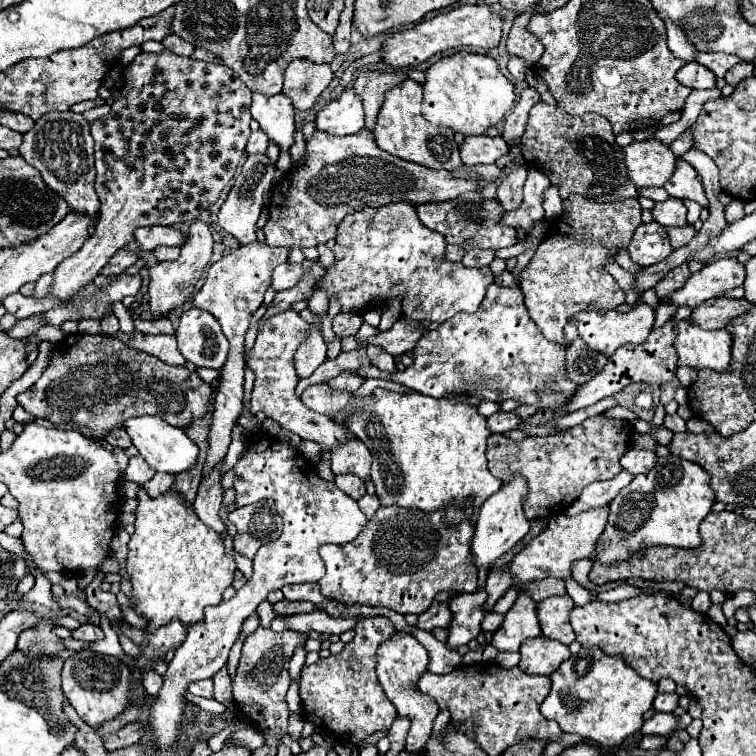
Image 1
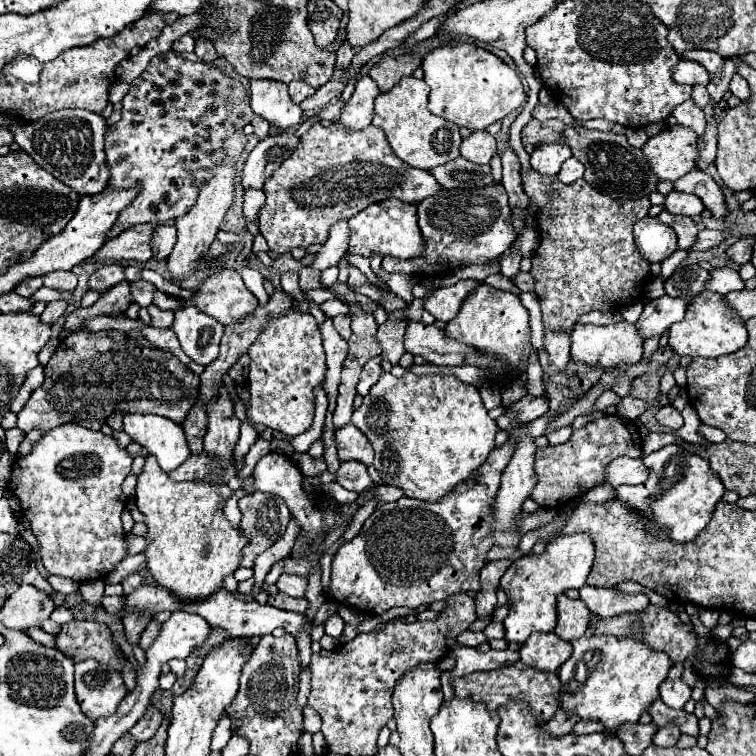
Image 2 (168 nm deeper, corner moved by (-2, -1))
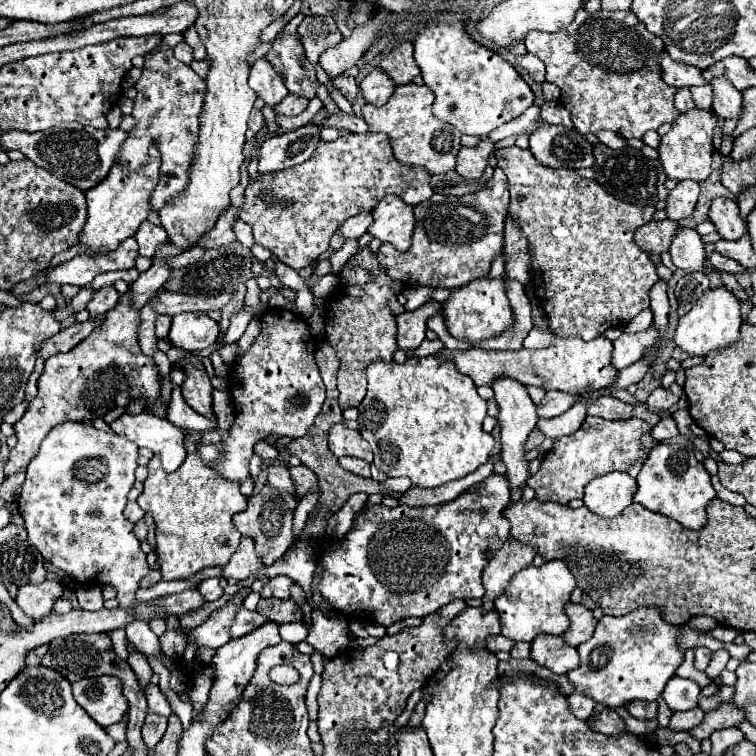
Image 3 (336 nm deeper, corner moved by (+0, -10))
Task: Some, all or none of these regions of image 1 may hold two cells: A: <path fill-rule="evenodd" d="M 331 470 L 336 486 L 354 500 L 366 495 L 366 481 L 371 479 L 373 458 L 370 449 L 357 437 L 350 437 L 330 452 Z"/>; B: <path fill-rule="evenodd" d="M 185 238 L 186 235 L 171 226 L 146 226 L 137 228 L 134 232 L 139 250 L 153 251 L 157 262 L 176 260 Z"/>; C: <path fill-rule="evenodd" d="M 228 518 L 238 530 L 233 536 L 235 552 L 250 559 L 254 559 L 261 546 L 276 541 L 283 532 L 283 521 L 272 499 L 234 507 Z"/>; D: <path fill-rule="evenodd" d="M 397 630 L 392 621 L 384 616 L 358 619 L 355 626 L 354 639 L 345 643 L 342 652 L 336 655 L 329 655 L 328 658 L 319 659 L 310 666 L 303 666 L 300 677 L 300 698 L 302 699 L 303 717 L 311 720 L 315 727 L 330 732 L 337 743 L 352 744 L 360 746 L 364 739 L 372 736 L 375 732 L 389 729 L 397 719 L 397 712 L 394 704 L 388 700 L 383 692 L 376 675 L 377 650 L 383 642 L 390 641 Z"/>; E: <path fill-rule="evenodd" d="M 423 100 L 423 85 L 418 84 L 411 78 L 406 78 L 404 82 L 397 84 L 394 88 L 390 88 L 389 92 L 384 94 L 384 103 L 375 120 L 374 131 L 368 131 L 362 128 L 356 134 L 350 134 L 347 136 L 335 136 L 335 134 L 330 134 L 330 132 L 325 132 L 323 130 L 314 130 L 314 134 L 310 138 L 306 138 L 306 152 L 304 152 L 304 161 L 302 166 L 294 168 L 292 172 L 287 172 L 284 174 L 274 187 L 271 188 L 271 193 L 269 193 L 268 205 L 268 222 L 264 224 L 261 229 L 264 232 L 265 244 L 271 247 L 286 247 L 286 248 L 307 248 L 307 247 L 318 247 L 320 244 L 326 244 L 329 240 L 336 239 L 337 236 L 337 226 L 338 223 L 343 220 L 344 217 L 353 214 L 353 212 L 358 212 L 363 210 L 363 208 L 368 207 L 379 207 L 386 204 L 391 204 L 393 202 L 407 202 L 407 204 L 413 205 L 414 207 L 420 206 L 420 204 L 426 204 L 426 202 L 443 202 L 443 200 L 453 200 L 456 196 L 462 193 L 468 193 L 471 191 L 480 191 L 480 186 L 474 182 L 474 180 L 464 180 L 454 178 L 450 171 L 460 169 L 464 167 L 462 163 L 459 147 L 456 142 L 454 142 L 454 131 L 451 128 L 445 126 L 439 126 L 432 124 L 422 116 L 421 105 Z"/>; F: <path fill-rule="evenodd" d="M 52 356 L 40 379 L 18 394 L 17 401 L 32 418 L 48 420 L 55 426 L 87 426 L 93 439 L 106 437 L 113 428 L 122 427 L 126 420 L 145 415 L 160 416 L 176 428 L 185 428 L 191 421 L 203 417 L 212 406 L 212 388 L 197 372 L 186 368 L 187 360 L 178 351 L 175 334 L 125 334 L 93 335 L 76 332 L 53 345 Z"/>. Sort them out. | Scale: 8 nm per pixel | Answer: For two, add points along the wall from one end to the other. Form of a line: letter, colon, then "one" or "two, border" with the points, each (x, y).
A: two, border (335, 475), (340, 472), (353, 472), (365, 481)
B: two, border (180, 247), (177, 245), (160, 244), (153, 251)
C: one
D: one
E: two, border (373, 131), (375, 143), (387, 153), (426, 167), (449, 171)
F: two, border (111, 335), (116, 336), (127, 346), (155, 355), (166, 363), (184, 366)

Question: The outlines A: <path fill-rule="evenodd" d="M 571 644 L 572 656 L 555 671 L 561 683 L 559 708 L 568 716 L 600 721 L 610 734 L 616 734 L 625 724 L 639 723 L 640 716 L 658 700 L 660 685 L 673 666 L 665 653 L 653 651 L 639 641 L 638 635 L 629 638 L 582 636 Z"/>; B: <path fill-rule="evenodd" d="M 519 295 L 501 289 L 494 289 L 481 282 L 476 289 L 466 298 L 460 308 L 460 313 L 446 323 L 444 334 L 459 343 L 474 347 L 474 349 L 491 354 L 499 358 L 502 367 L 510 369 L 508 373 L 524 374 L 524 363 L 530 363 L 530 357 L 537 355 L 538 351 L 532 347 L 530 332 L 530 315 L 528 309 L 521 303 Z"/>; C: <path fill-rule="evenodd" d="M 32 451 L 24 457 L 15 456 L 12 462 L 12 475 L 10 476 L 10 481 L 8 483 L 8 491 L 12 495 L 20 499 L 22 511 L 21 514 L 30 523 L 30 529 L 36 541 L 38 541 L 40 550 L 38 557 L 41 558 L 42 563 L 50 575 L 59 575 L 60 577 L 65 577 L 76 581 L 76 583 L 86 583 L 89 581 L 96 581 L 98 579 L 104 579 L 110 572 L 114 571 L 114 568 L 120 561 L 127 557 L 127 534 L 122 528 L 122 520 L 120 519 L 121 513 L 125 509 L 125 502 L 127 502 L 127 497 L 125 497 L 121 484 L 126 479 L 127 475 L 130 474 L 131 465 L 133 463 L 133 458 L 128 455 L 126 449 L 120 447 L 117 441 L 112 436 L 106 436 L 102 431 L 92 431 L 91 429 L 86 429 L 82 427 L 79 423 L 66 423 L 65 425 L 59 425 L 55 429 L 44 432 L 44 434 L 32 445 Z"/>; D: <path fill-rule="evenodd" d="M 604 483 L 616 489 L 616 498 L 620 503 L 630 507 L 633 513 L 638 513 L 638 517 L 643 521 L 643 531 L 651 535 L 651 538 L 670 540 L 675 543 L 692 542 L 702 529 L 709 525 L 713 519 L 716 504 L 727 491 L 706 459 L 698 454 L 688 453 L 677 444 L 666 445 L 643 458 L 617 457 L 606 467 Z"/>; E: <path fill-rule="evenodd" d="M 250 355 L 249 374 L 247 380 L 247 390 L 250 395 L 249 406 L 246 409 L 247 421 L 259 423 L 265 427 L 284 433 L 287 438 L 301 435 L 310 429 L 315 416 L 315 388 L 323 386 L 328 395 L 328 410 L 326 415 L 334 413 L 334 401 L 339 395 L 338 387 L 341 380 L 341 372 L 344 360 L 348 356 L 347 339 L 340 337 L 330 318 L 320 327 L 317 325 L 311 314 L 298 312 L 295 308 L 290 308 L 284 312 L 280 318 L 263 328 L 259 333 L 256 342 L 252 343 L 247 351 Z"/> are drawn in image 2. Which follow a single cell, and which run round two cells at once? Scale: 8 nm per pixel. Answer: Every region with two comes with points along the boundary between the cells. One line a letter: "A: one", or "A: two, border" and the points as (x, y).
A: one
B: one
C: one
D: two, border (642, 458), (641, 461), (648, 470), (647, 477), (640, 484), (623, 483), (615, 488)
E: two, border (320, 327), (318, 330), (321, 334), (326, 366), (323, 385)

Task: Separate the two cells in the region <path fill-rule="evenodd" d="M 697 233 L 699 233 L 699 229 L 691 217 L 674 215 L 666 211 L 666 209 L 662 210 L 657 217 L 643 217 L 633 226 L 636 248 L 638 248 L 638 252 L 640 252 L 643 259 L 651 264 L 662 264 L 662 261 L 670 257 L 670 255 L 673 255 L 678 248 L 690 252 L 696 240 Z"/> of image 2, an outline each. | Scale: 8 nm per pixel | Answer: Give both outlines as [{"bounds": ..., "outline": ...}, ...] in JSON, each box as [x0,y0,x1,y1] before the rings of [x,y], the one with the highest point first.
[{"bounds":[657,209,699,252],"outline":[[[664,209],[657,215],[657,219],[660,220],[661,223],[671,227],[676,232],[679,249],[687,252],[691,251],[691,247],[696,240],[697,233],[699,233],[699,229],[691,217],[674,215]]]},{"bounds":[633,216,677,263],"outline":[[[647,216],[633,226],[636,248],[648,263],[661,263],[677,251],[676,232],[657,217]]]}]

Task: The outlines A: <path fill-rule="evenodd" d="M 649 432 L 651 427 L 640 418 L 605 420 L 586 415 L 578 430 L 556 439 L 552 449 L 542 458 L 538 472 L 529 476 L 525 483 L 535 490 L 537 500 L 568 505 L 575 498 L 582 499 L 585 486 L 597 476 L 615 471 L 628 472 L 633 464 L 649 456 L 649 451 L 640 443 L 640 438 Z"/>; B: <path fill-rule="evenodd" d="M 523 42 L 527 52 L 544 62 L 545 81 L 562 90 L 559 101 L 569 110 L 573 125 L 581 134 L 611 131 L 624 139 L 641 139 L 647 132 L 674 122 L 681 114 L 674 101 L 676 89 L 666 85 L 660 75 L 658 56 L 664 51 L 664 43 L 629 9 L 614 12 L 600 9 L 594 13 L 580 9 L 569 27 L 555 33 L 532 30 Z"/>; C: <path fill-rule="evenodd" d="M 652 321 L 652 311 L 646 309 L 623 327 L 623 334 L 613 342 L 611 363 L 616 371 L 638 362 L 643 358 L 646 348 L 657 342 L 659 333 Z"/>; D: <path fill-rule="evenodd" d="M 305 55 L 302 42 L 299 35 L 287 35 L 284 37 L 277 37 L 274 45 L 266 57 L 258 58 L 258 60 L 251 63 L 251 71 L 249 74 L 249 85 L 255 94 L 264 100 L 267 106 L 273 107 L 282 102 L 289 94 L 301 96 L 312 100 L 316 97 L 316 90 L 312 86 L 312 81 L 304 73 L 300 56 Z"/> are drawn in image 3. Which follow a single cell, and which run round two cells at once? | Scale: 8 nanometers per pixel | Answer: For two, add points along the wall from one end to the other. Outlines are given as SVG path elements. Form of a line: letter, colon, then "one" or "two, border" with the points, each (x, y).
A: one
B: one
C: two, border (651, 325), (644, 331), (634, 333), (623, 332)
D: two, border (265, 57), (282, 79), (289, 92)

